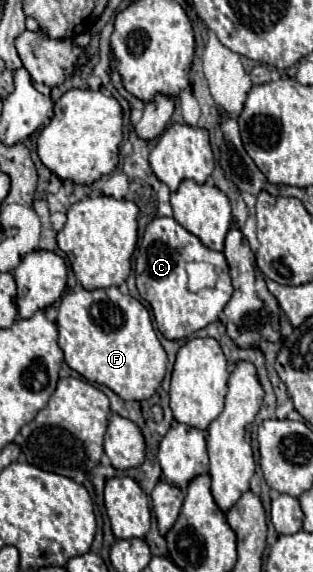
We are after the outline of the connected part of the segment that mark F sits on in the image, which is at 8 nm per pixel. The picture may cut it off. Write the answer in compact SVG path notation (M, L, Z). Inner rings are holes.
M116 286L96 290L72 290L62 296L58 306L58 344L64 350L66 364L84 376L88 382L96 382L112 388L124 400L146 400L152 398L166 374L166 352L156 338L150 312L130 294L122 294Z

